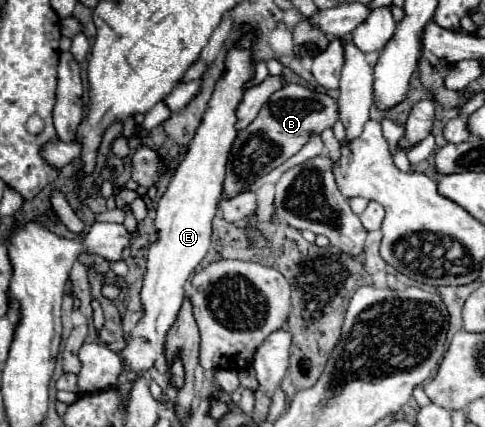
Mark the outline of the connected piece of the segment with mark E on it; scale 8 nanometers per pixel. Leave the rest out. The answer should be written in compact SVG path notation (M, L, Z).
M246 30L240 40L228 50L224 60L224 76L218 78L208 108L202 116L202 122L188 144L184 160L178 164L168 190L156 204L156 234L158 240L148 250L148 270L142 286L142 304L144 318L128 336L128 346L124 348L126 368L120 374L120 396L126 404L126 382L134 374L148 370L160 356L164 356L164 338L168 328L174 324L174 318L184 300L184 282L192 270L202 262L210 248L212 218L216 214L218 198L222 196L222 182L226 176L226 162L230 148L236 140L236 108L242 102L246 84L254 78L254 40L256 30Z

